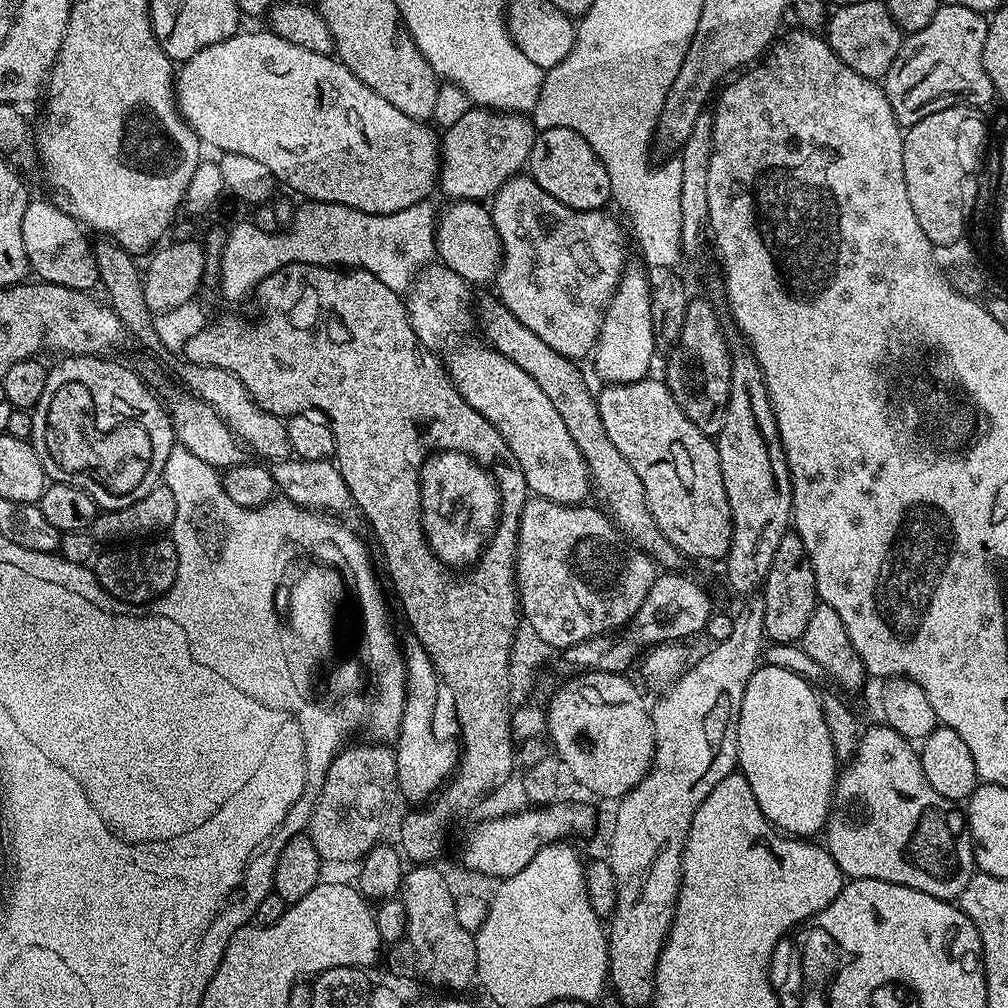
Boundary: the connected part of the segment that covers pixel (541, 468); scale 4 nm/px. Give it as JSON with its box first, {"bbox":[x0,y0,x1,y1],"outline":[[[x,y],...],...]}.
{"bbox":[446,344,589,506],"outline":[[[468,344],[449,354],[446,369],[458,394],[470,407],[478,410],[486,422],[493,424],[498,434],[502,434],[533,497],[573,506],[583,505],[587,496],[589,499],[588,467],[582,452],[566,430],[561,415],[546,398],[545,391],[530,374],[488,346],[471,348]]]}

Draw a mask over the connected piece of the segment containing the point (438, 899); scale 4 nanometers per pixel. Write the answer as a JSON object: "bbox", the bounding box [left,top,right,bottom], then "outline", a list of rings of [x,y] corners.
{"bbox":[387,863,477,990],"outline":[[[431,863],[412,866],[404,873],[404,879],[400,881],[398,899],[406,910],[406,926],[404,936],[387,949],[388,968],[396,976],[417,976],[436,988],[448,988],[444,990],[456,990],[452,988],[464,988],[468,983],[477,979],[475,935],[467,932],[458,922],[456,917],[456,902],[444,881],[445,873],[436,869]]]}

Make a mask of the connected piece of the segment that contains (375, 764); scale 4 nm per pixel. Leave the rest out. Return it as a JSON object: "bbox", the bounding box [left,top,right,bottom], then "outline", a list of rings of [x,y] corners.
{"bbox":[307,742,396,862],"outline":[[[367,742],[343,747],[330,763],[324,779],[319,785],[318,796],[314,798],[311,818],[308,820],[307,834],[323,861],[352,862],[363,859],[364,855],[379,843],[384,826],[384,818],[396,792],[396,770],[393,749],[380,742]]]}

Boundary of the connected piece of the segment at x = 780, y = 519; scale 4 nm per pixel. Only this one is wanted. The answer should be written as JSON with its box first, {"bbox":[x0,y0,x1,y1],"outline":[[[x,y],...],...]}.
{"bbox":[715,351,792,598],"outline":[[[737,351],[732,357],[726,422],[715,441],[732,515],[732,541],[726,557],[728,584],[741,598],[747,598],[763,589],[778,545],[790,530],[792,479],[766,390],[764,371],[751,351],[743,351]]]}

